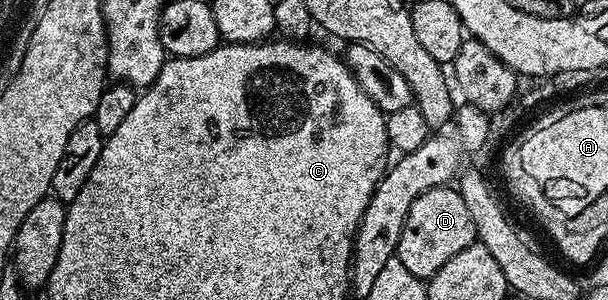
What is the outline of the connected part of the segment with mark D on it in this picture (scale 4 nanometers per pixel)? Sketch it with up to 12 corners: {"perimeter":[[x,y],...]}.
{"perimeter":[[453,185],[412,200],[396,257],[428,280],[476,241]]}

